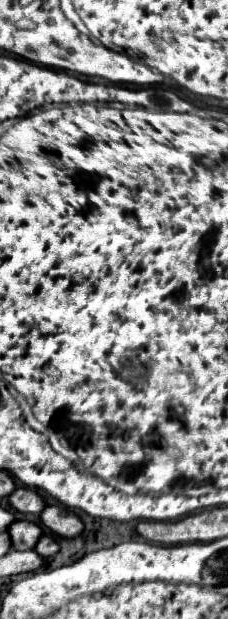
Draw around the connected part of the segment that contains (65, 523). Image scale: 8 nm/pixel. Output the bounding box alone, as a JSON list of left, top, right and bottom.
[41,506,83,538]

